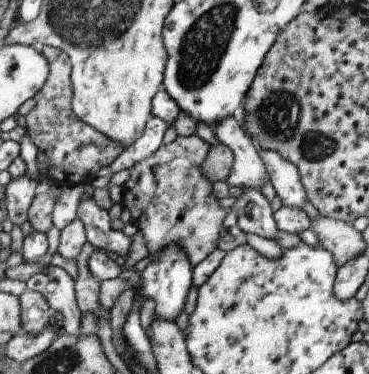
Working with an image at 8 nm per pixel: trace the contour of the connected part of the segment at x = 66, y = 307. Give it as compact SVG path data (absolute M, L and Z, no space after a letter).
M48 266L41 273L32 275L32 278L27 282L30 289L39 292L44 295L53 310L59 311L64 318L64 324L62 327L65 332L77 337L85 337L86 335L81 334L81 318L83 312L80 310L79 304L77 303L77 290L75 287L75 281L66 270L60 267Z

